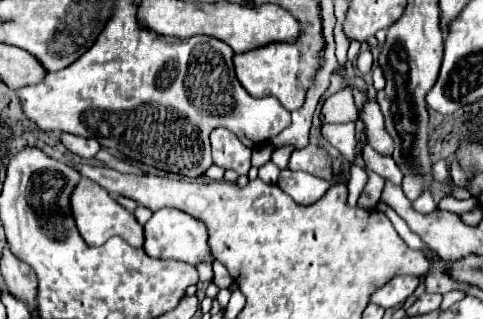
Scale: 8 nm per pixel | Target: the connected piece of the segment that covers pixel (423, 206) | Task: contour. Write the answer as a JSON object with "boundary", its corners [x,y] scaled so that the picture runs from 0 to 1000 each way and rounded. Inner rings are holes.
{"boundary":[[[874,596],[874,608],[853,633],[853,652],[861,658],[861,665],[899,665],[903,658],[903,633],[894,627],[894,614],[890,614],[890,596]]]}

